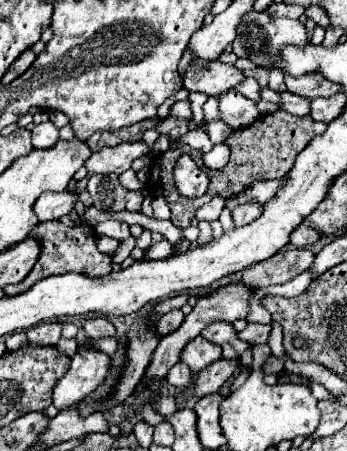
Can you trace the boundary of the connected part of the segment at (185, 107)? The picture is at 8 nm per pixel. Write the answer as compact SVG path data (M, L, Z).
M188 100L176 102L176 104L174 104L172 108L170 108L170 116L182 118L182 120L192 120L192 110L190 110L190 102L188 102Z

